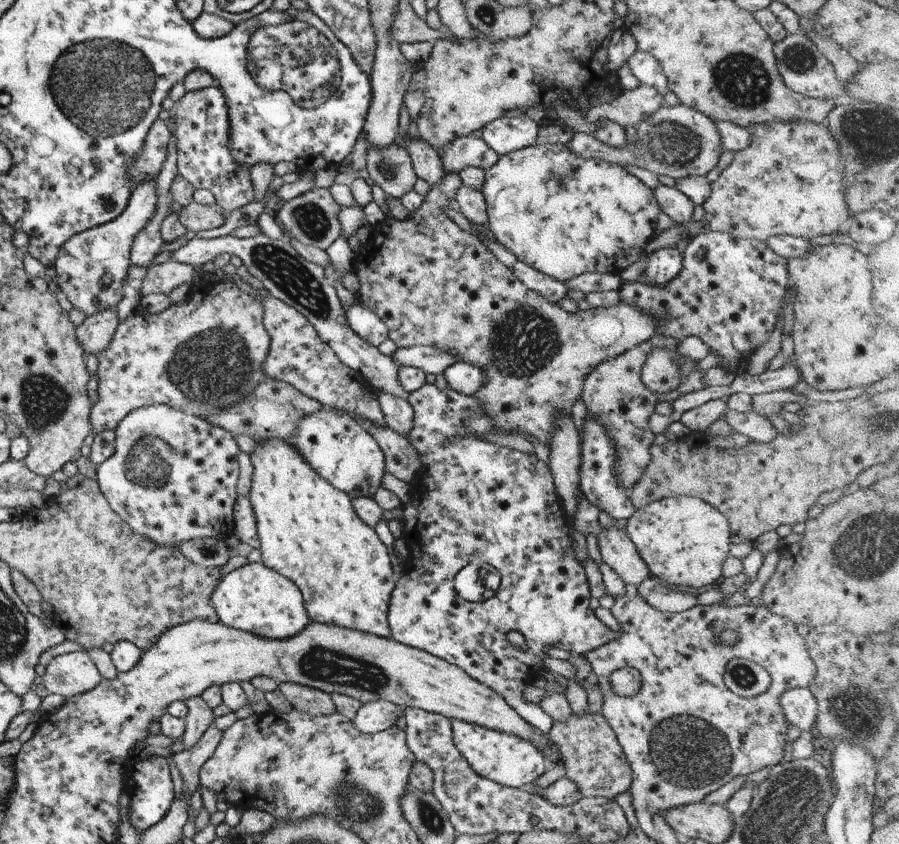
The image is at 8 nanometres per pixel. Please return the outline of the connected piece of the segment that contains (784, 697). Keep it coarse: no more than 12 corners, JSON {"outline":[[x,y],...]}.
{"outline":[[807,687],[785,690],[779,708],[787,724],[809,736],[817,708]]}

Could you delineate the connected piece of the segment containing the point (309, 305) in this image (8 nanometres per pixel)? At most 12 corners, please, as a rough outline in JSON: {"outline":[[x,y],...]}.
{"outline":[[286,235],[194,237],[171,261],[239,258],[373,391],[407,399],[398,366],[352,332],[323,269]]}

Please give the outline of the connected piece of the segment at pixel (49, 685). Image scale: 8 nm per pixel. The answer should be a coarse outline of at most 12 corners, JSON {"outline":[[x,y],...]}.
{"outline":[[85,651],[51,659],[41,684],[64,698],[102,680]]}

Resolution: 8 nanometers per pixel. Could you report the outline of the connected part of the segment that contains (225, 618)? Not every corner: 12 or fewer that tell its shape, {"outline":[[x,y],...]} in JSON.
{"outline":[[261,562],[222,576],[224,626],[287,640],[310,623],[299,588]]}

